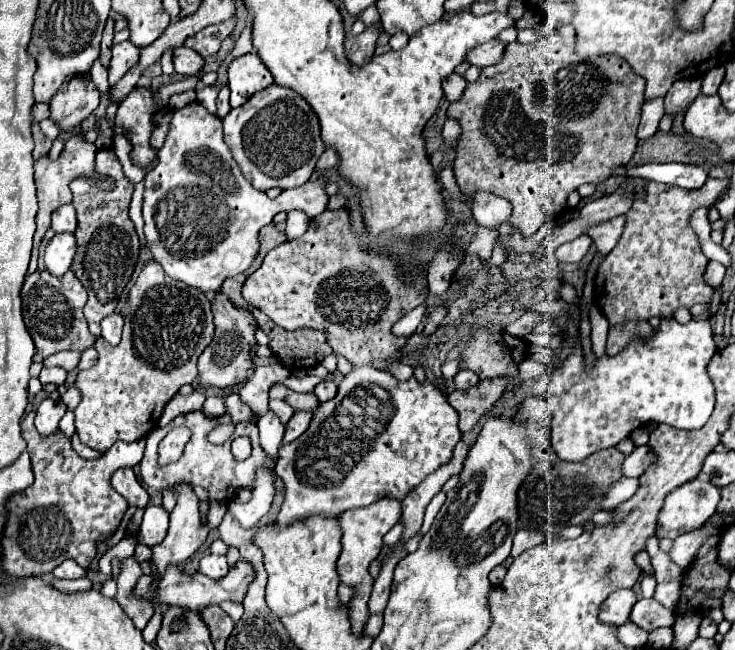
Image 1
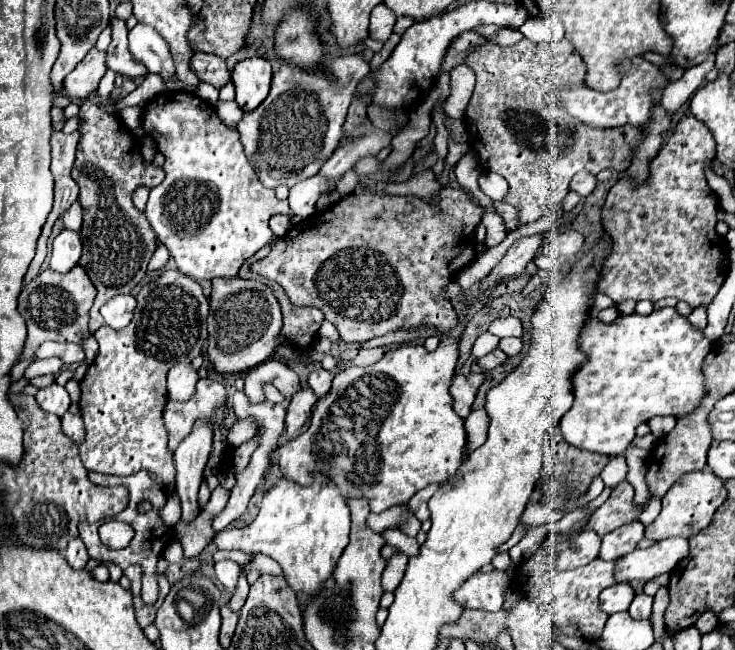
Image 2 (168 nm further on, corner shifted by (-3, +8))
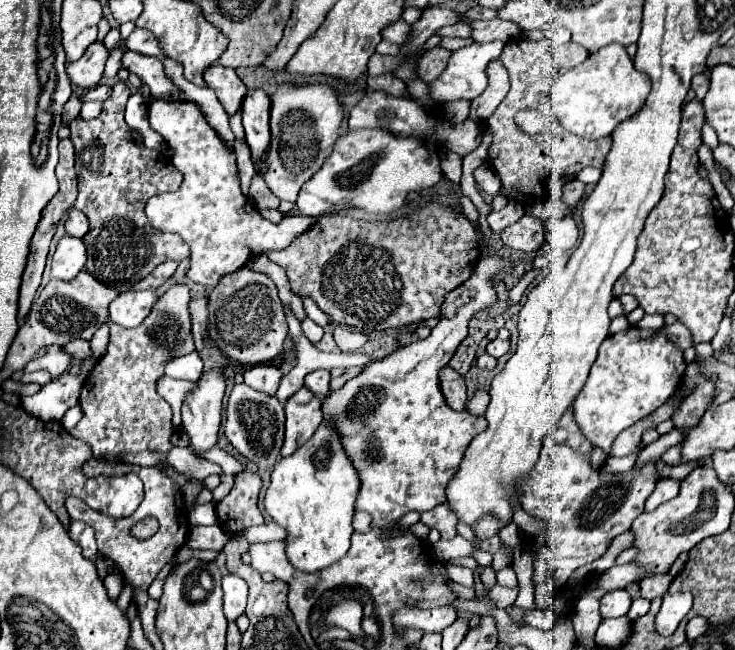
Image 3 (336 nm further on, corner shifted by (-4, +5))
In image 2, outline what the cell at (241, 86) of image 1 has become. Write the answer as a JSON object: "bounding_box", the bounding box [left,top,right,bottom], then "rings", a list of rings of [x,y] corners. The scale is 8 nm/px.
{"bounding_box":[231,58,271,110],"rings":[[[247,58],[235,64],[231,70],[231,80],[237,90],[237,102],[243,110],[257,108],[269,94],[271,84],[271,64],[265,58]]]}

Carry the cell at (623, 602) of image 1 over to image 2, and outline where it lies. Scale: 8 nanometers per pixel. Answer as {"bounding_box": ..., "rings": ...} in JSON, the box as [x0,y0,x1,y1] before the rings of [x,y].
{"bounding_box":[599,584,635,614],"rings":[[[615,584],[615,586],[609,586],[599,596],[601,610],[607,612],[607,614],[625,612],[629,608],[629,604],[631,604],[633,598],[635,598],[635,590],[631,588],[631,584]]]}

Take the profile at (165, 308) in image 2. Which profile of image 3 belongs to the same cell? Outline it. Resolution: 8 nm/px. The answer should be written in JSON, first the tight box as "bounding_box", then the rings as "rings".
{"bounding_box":[70,285,194,463],"rings":[[[174,285],[168,293],[164,293],[154,305],[152,313],[134,329],[124,329],[120,325],[110,325],[110,345],[102,359],[98,361],[92,377],[84,383],[80,393],[80,407],[84,417],[76,427],[70,429],[70,435],[82,439],[90,445],[96,459],[106,457],[110,463],[120,463],[118,455],[122,453],[140,453],[140,451],[156,451],[166,453],[172,449],[172,409],[158,395],[156,381],[164,375],[164,361],[168,357],[182,357],[194,351],[194,339],[190,331],[190,289],[186,285]]]}

